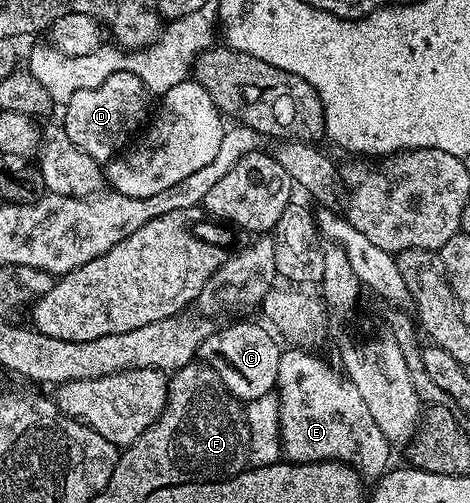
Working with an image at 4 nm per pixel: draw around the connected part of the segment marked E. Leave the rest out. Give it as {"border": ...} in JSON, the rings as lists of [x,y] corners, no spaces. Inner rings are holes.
{"border":[[[292,345],[280,352],[276,386],[280,402],[280,441],[283,458],[290,463],[339,461],[356,468],[365,480],[379,479],[390,467],[388,458],[391,457],[393,448],[388,438],[382,433],[382,429],[378,429],[374,416],[370,414],[370,408],[362,402],[362,396],[358,394],[358,389],[354,389],[351,381],[308,351],[311,350]]]}

